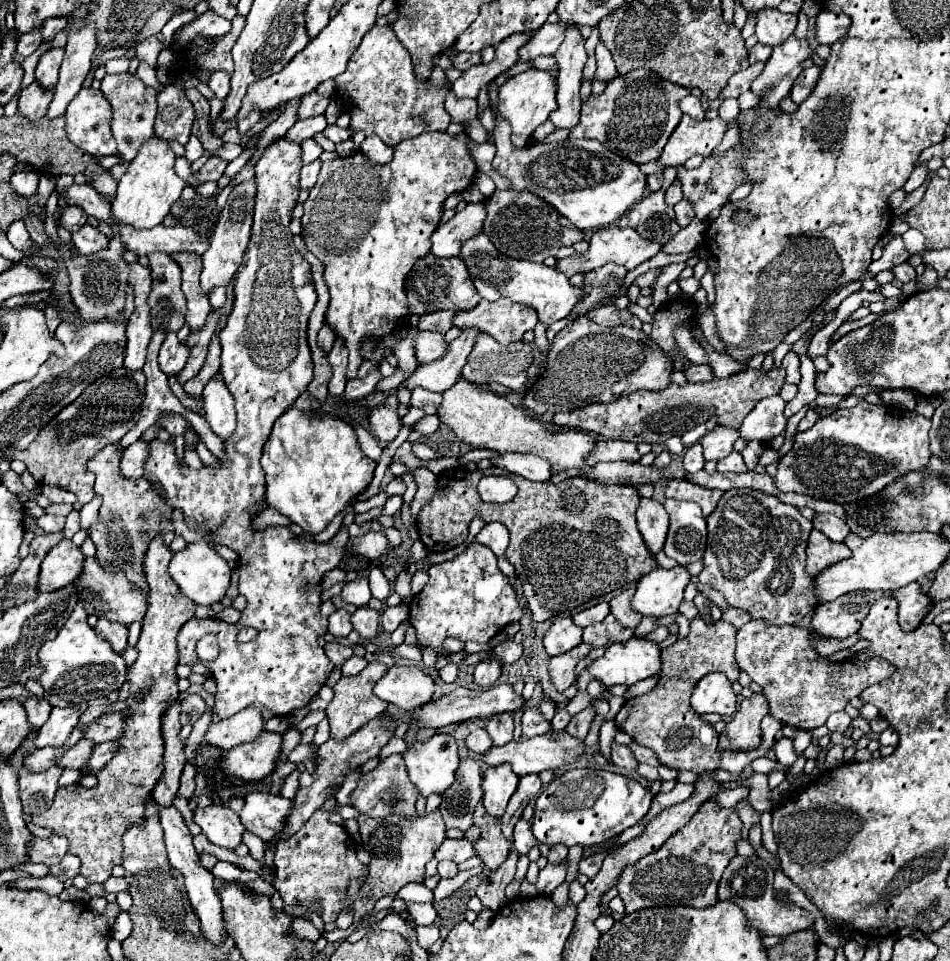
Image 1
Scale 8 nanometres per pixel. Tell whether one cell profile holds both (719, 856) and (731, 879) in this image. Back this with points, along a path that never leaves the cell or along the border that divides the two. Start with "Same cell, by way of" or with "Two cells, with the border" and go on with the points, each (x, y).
Two cells, with the border (719, 901), (717, 895), (718, 884), (720, 883), (722, 874), (724, 873), (726, 866), (728, 866), (730, 860), (735, 855), (737, 855)

